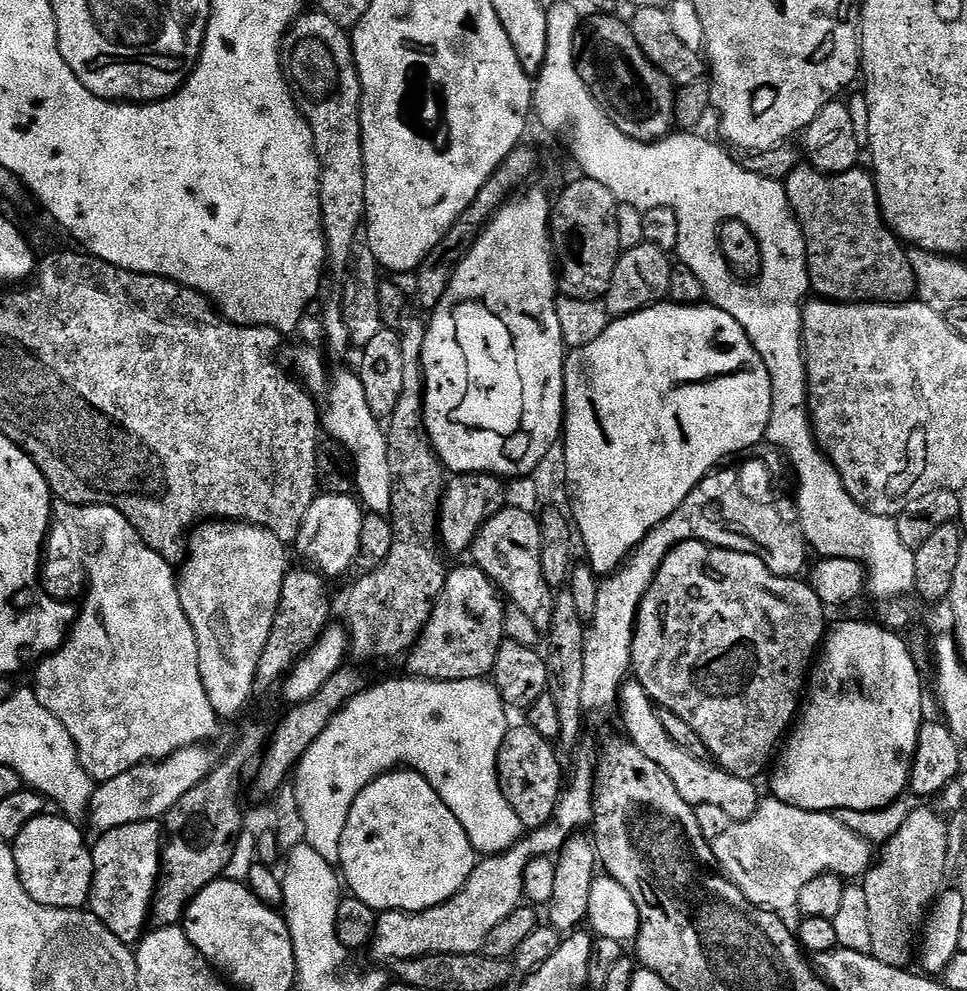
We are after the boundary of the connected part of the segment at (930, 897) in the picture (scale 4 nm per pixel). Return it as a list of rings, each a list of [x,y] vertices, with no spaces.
[[[913,807],[901,829],[882,844],[872,867],[862,877],[866,906],[870,906],[871,955],[888,966],[907,969],[911,965],[912,947],[917,947],[918,933],[930,906],[945,887],[948,824],[943,819],[935,807]]]

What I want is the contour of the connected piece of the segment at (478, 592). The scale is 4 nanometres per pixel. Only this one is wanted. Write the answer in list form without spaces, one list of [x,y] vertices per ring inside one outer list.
[[[469,566],[469,568],[456,568],[453,572],[451,569],[447,573],[442,594],[436,600],[432,617],[426,622],[420,637],[406,657],[408,668],[412,671],[409,673],[422,680],[485,679],[491,673],[494,658],[498,658],[500,645],[506,639],[504,632],[506,604],[501,596],[500,589],[481,568]]]

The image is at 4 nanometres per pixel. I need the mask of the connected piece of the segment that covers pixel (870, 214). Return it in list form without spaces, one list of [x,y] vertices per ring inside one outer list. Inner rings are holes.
[[[799,166],[789,174],[788,178],[783,181],[784,189],[788,195],[788,201],[792,207],[792,213],[800,221],[800,229],[804,231],[804,241],[808,247],[808,282],[811,291],[817,297],[835,300],[837,302],[879,302],[882,304],[902,304],[911,301],[916,296],[916,282],[914,270],[908,261],[908,253],[905,245],[899,236],[889,228],[888,223],[880,212],[880,203],[876,193],[876,181],[871,171],[853,170],[850,172],[837,172],[835,174],[825,174],[811,166]]]

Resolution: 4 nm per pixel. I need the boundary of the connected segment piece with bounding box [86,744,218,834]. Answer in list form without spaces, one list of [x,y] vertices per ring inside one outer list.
[[[191,744],[164,760],[134,766],[126,770],[126,774],[118,774],[118,778],[103,781],[93,791],[86,820],[89,820],[100,834],[118,826],[130,826],[134,822],[160,820],[168,815],[168,811],[178,802],[178,798],[182,798],[182,794],[194,790],[194,786],[198,786],[202,778],[210,775],[217,763],[218,756],[215,756],[208,746]]]

